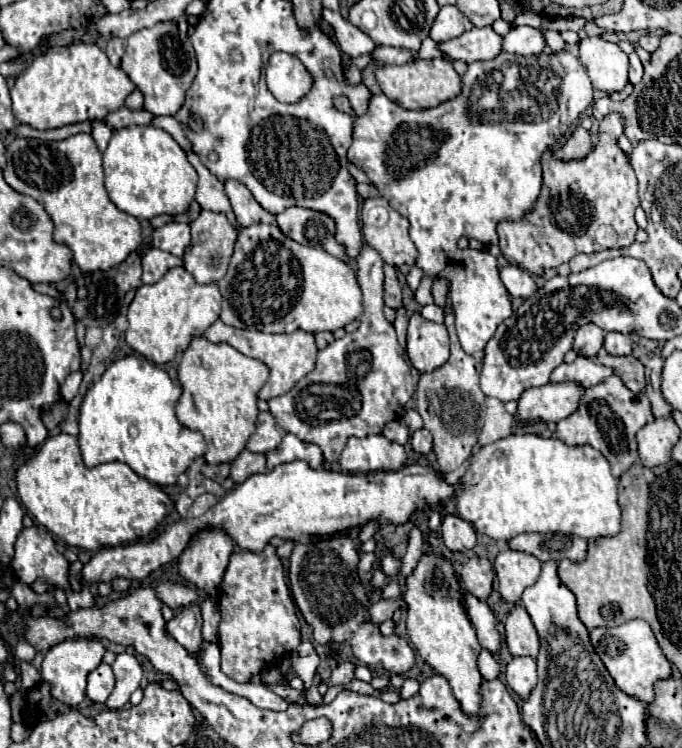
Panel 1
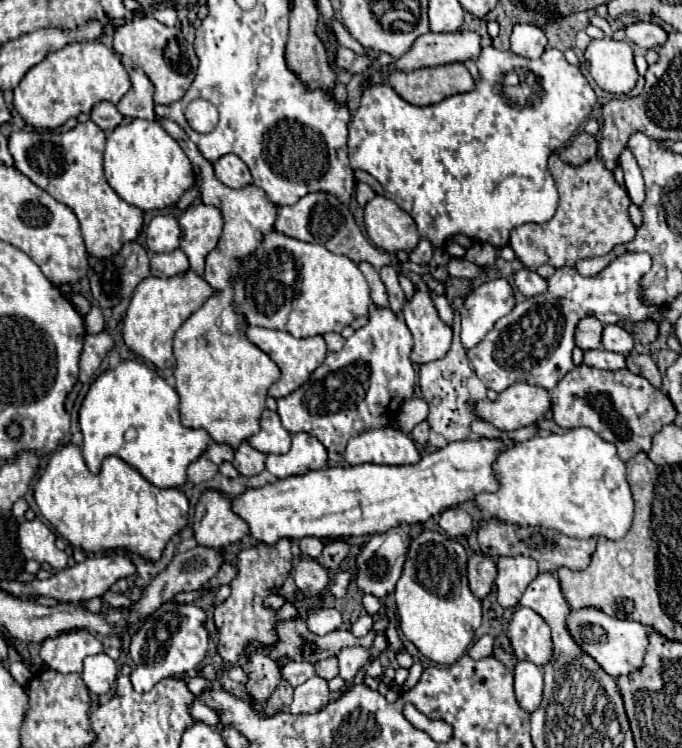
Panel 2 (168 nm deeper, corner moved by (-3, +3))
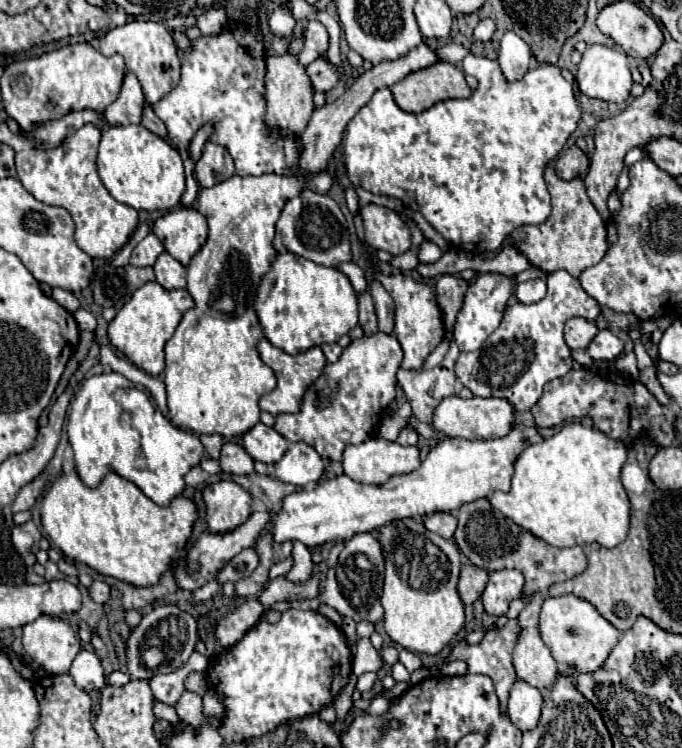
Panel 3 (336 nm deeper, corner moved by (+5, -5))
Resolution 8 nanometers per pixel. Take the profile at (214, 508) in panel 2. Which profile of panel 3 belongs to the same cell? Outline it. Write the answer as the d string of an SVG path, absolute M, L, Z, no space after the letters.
M232 481L206 485L202 491L206 503L206 531L228 533L246 523L250 517L250 495Z

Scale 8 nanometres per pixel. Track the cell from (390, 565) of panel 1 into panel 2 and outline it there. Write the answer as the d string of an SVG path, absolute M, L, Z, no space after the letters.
M396 527L386 533L372 535L370 541L362 545L360 553L356 555L356 569L354 569L354 583L362 595L370 593L378 599L384 599L394 591L396 579L400 579L400 571L404 565L404 555L408 553L408 539L410 535L400 527Z

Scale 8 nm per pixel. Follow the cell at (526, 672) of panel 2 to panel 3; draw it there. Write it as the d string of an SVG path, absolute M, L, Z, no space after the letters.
M516 679L508 697L510 721L520 731L534 729L540 719L540 707L542 707L542 693L536 687L524 683L522 679Z

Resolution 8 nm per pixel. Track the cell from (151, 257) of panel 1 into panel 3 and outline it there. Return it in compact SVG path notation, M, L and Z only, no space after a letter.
M162 253L154 265L156 281L164 289L182 289L186 287L186 269L170 253Z

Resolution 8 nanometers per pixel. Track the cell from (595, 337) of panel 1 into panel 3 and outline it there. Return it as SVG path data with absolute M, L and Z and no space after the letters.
M574 317L566 323L564 339L566 339L566 345L570 349L582 349L584 351L596 333L598 333L598 327L594 323L590 323L582 317Z

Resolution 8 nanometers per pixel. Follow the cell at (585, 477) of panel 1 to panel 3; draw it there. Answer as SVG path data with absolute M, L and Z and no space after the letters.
M570 423L556 435L524 449L514 461L512 489L508 493L492 493L490 503L504 517L512 519L522 529L534 533L538 539L554 547L574 547L586 543L600 543L602 547L616 547L628 535L630 503L620 481L620 469L626 461L628 447L620 441L606 437L604 433L584 427L582 423Z

